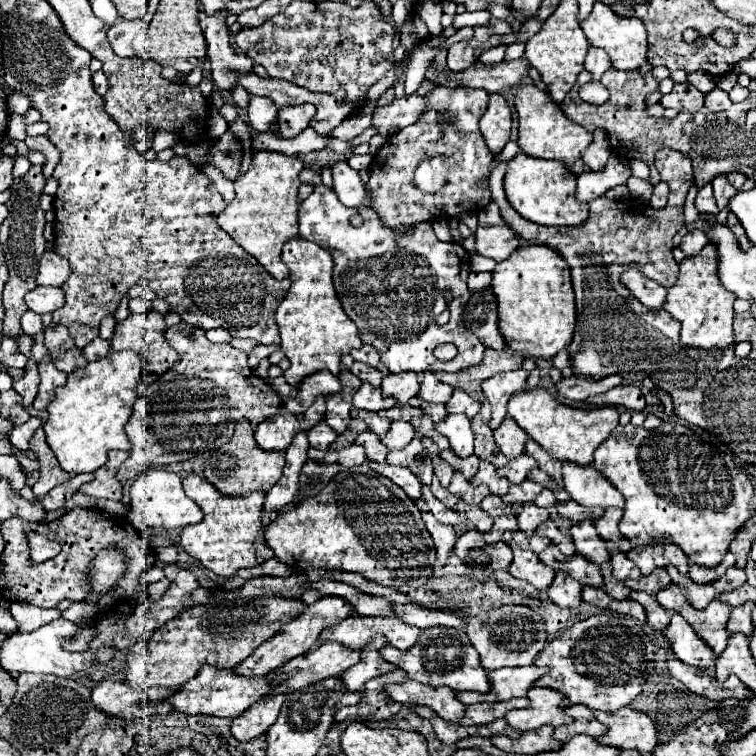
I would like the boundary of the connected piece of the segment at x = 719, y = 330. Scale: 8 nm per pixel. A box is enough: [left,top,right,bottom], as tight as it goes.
[664,247,736,350]

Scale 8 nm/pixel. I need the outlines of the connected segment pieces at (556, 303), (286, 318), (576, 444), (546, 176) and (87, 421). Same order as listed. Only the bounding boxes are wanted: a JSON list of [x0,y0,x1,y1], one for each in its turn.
[[492,246,576,360],[276,236,362,384],[508,386,618,466],[504,152,588,226],[44,350,145,474]]

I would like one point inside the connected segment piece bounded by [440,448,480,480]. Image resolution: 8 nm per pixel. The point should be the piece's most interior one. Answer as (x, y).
(467, 465)

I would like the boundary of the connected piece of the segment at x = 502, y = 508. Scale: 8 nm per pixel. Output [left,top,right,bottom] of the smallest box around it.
[480,494,516,518]

